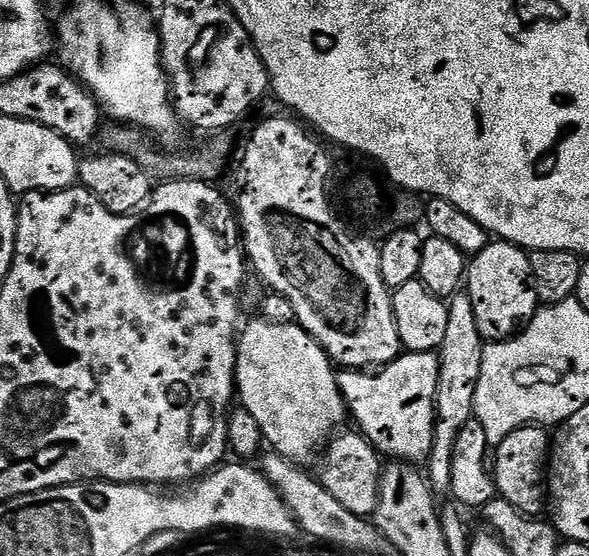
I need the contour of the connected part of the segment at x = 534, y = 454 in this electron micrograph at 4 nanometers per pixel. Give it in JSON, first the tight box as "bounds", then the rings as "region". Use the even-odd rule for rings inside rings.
{"bounds":[494,426,552,518],"region":[[[529,426],[519,428],[494,448],[494,479],[499,499],[510,502],[522,514],[537,518],[545,515],[546,505],[550,500],[548,491],[548,473],[550,471],[550,453],[552,440],[543,427]]]}

